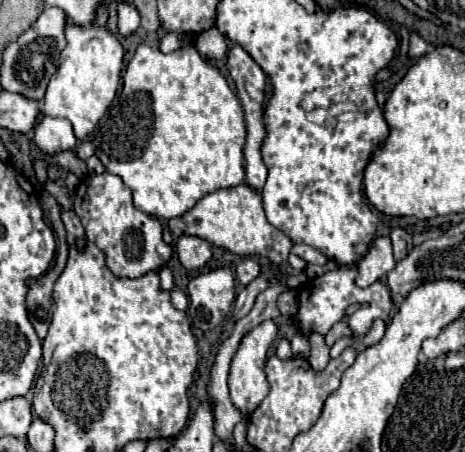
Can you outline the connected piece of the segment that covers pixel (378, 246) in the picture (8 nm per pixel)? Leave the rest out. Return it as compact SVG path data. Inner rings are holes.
M377 237L371 243L367 255L357 263L357 267L359 267L359 277L357 277L359 287L369 287L371 283L385 279L385 275L395 267L391 239Z

